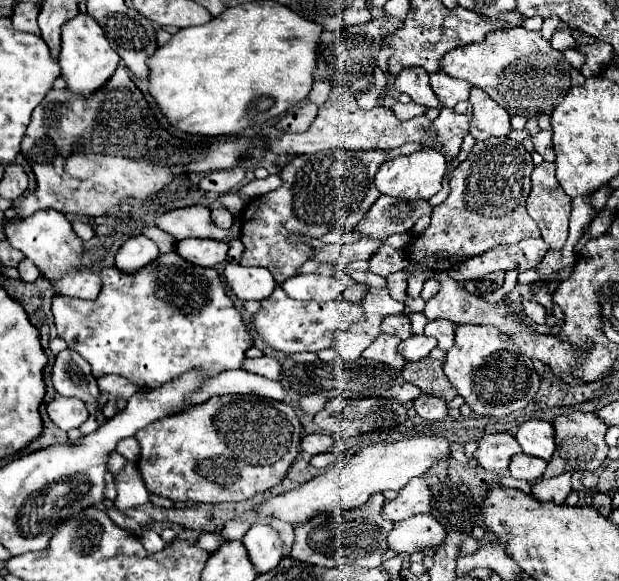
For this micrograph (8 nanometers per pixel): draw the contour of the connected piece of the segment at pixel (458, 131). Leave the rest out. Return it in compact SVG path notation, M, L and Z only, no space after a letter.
M449 107L441 109L441 115L433 121L433 127L437 131L437 139L443 141L441 153L449 159L455 159L461 147L463 137L469 133L469 115L459 115Z

